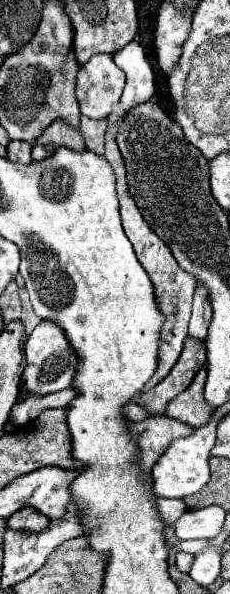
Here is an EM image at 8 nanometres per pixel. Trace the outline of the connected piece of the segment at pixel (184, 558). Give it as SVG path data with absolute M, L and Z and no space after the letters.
M176 553L176 567L182 571L182 573L188 573L192 569L192 563L194 563L194 555L190 553Z

